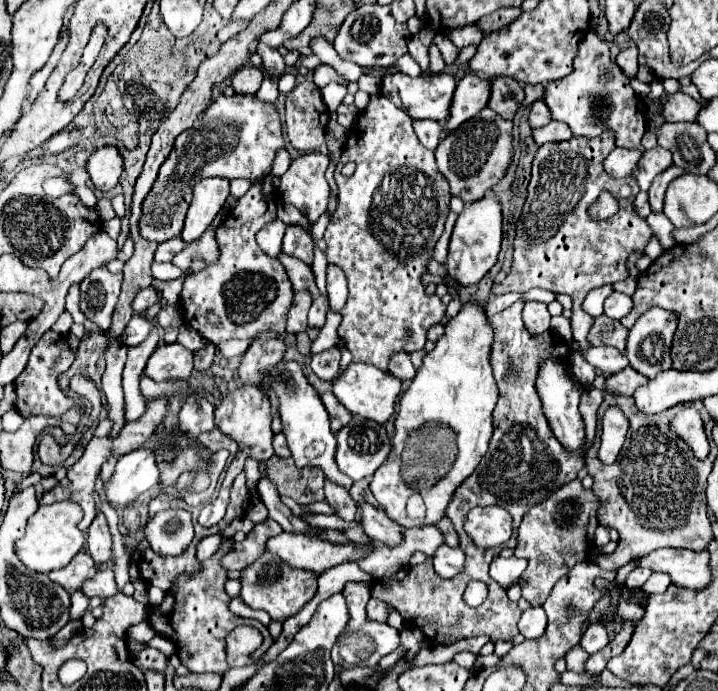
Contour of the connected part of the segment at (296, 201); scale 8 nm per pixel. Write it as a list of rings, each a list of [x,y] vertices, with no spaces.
[[[308,152],[292,160],[290,168],[280,176],[280,194],[286,202],[304,210],[312,222],[328,208],[330,188],[326,182],[328,156]]]

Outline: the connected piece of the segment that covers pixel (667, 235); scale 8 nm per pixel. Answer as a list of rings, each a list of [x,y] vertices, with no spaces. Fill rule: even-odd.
[[[651,213],[646,218],[649,226],[653,229],[653,235],[657,236],[662,245],[675,245],[676,242],[672,238],[674,230],[673,224],[663,213]]]

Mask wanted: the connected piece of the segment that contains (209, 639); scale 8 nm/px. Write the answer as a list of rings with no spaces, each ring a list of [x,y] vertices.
[[[226,540],[222,544],[222,548],[204,562],[202,570],[198,574],[192,576],[180,576],[180,580],[176,580],[176,584],[172,586],[172,590],[166,592],[164,602],[160,604],[160,608],[156,612],[160,612],[160,618],[150,618],[152,628],[170,638],[176,648],[178,648],[178,658],[180,662],[194,674],[200,672],[218,672],[224,674],[228,670],[226,666],[226,636],[228,632],[232,632],[236,626],[245,624],[247,621],[257,628],[262,636],[264,642],[258,650],[252,652],[252,658],[260,658],[270,646],[272,646],[272,636],[267,627],[263,626],[259,621],[247,620],[234,616],[228,610],[230,604],[230,596],[224,592],[224,584],[226,584],[226,570],[220,566],[220,558],[232,548],[232,542]]]

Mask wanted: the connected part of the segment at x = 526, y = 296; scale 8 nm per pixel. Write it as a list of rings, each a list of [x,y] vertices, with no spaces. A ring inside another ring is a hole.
[[[534,288],[534,290],[528,290],[528,292],[524,292],[522,294],[522,301],[538,301],[544,302],[544,304],[550,304],[552,300],[556,298],[556,294],[552,294],[552,292],[548,292],[548,290],[542,290],[542,288]]]

